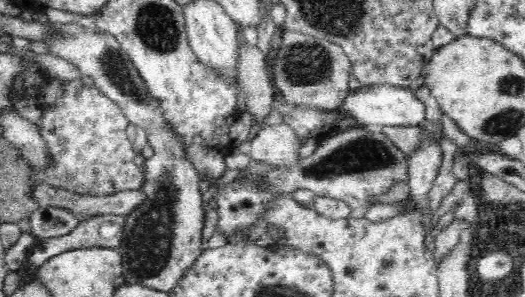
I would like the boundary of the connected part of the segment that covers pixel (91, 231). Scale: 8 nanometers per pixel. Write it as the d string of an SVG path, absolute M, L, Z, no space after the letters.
M102 214L80 220L78 226L65 236L40 240L27 262L34 268L44 266L48 259L82 248L119 248L126 217Z

